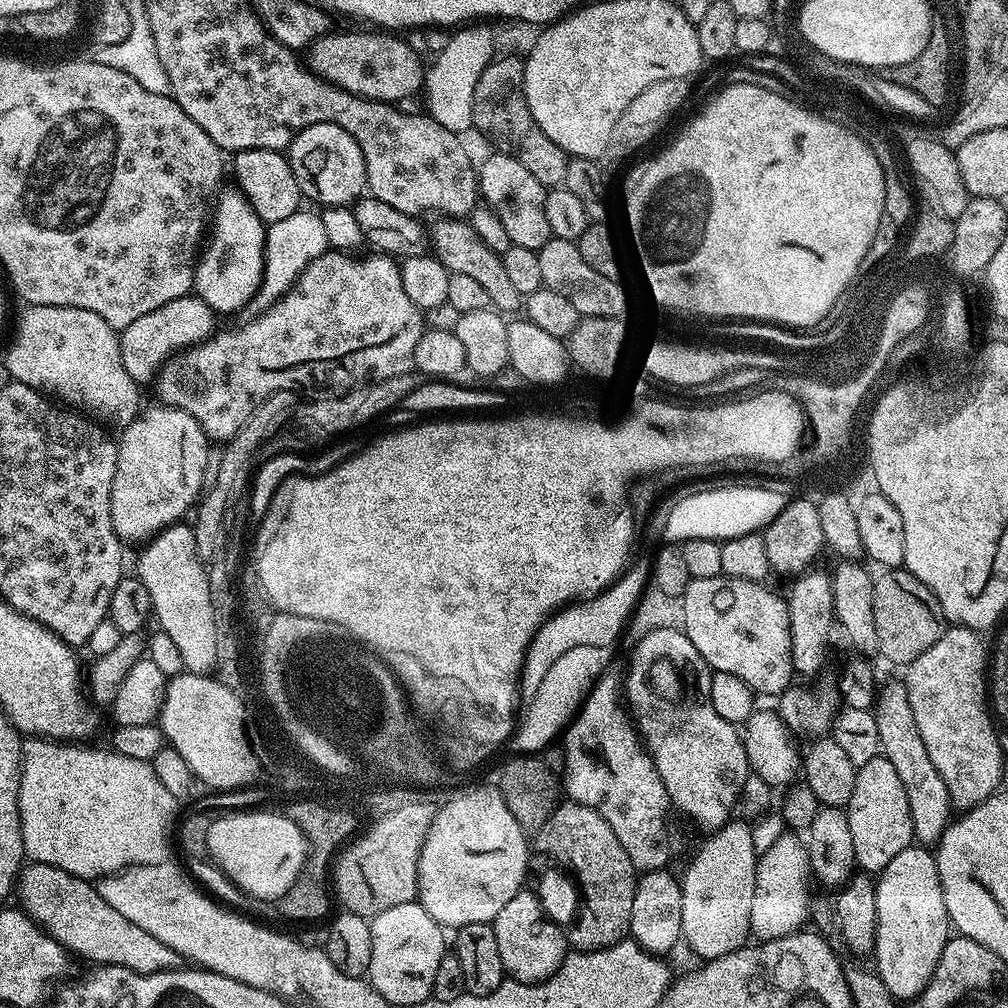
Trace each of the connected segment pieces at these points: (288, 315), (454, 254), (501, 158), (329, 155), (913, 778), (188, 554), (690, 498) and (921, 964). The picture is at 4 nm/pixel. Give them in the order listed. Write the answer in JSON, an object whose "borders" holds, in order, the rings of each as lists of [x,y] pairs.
{"borders":[[[[329,250],[314,258],[291,290],[259,316],[249,319],[244,329],[217,331],[204,343],[170,360],[158,380],[160,396],[164,399],[161,401],[186,410],[213,441],[227,442],[237,434],[251,411],[276,391],[316,394],[320,388],[339,390],[353,381],[385,376],[408,367],[414,346],[426,331],[426,320],[421,309],[406,298],[406,290],[402,290],[399,263],[390,256],[371,255],[365,260],[354,260],[353,255]]],[[[444,218],[435,224],[436,229],[433,227],[430,232],[430,244],[436,259],[442,261],[449,273],[466,274],[470,278],[475,278],[482,286],[482,290],[486,290],[489,305],[495,311],[501,314],[519,313],[522,308],[522,294],[511,285],[504,269],[503,259],[477,238],[471,223],[460,218]]],[[[493,151],[478,164],[478,196],[502,224],[502,230],[508,235],[509,245],[517,244],[537,250],[552,236],[546,222],[544,197],[546,189],[540,184],[522,162],[510,158],[505,152]]],[[[315,124],[302,129],[288,145],[286,155],[305,201],[313,200],[324,208],[343,208],[355,205],[365,195],[368,186],[366,162],[362,158],[362,150],[358,150],[358,142],[354,142],[342,126]]],[[[890,680],[884,683],[877,691],[876,702],[872,707],[877,723],[878,736],[881,748],[881,755],[894,766],[894,770],[898,773],[898,778],[902,781],[902,786],[906,789],[906,798],[910,805],[910,814],[912,822],[913,837],[924,846],[935,845],[941,838],[941,835],[948,828],[952,820],[954,805],[949,798],[949,788],[946,782],[942,780],[940,772],[934,767],[934,762],[930,760],[930,756],[922,741],[922,736],[918,731],[918,724],[914,719],[914,712],[910,706],[909,690],[907,683],[903,680]]],[[[184,522],[169,524],[155,533],[144,546],[134,572],[140,577],[142,586],[150,590],[152,614],[155,623],[160,623],[157,624],[159,631],[170,634],[182,653],[182,660],[192,664],[192,672],[196,668],[208,668],[216,649],[216,639],[212,634],[210,582],[206,566],[196,554],[196,539],[191,527]]],[[[745,482],[732,484],[729,488],[719,486],[716,489],[705,490],[700,494],[682,495],[677,499],[673,508],[667,509],[662,516],[662,536],[668,539],[669,545],[676,546],[685,540],[693,540],[694,538],[706,538],[707,540],[726,541],[730,538],[738,538],[745,536],[751,532],[763,533],[770,522],[774,522],[774,518],[778,518],[778,514],[782,514],[782,510],[789,502],[789,497],[785,493],[778,490],[764,490],[754,485],[748,485]]],[[[927,847],[902,850],[876,880],[876,946],[874,971],[897,1001],[907,1002],[930,982],[938,958],[950,939],[950,921],[935,855]]]]}

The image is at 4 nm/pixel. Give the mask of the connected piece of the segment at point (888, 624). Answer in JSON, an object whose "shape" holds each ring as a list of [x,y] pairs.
{"shape":[[[884,570],[874,579],[874,626],[878,629],[876,647],[892,664],[912,664],[938,638],[942,638],[946,621],[938,598],[926,585],[907,570]]]}

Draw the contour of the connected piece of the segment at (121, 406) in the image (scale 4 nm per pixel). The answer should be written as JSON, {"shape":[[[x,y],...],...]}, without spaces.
{"shape":[[[37,304],[25,307],[23,310],[25,312],[21,314],[20,321],[16,324],[16,337],[13,338],[12,345],[8,348],[8,357],[6,357],[9,377],[15,383],[25,384],[55,398],[61,405],[95,420],[101,425],[113,424],[116,430],[123,430],[127,424],[134,422],[134,418],[140,415],[142,411],[142,403],[140,404],[142,388],[134,378],[130,378],[130,374],[126,374],[126,366],[122,366],[120,337],[117,329],[111,328],[106,322],[102,322],[102,318],[98,318],[98,314],[94,314],[94,310],[78,310],[74,306],[38,306]]]}

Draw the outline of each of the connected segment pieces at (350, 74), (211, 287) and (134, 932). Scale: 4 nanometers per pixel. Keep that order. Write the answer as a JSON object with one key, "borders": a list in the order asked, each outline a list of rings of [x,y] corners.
{"borders":[[[[382,30],[360,31],[364,32],[317,35],[306,49],[306,64],[313,75],[354,96],[381,100],[383,104],[395,105],[402,98],[416,96],[422,88],[425,65],[420,64],[415,50],[406,41],[394,37],[397,35]]],[[[238,190],[231,191],[221,191],[214,208],[214,219],[210,224],[210,239],[203,245],[196,261],[195,295],[206,301],[212,311],[217,314],[234,312],[238,308],[243,309],[252,299],[252,295],[256,293],[256,287],[260,284],[260,275],[264,272],[266,225],[258,218],[258,214],[254,214],[248,200]]],[[[32,862],[18,877],[18,896],[19,892],[23,911],[51,933],[66,950],[93,960],[93,965],[113,964],[138,974],[172,972],[181,967],[179,953],[166,946],[166,942],[158,942],[154,934],[146,934],[142,926],[134,926],[130,918],[122,918],[122,914],[118,914],[114,906],[109,906],[102,894],[98,894],[93,881],[66,874],[66,870],[58,870],[58,866]]]]}

